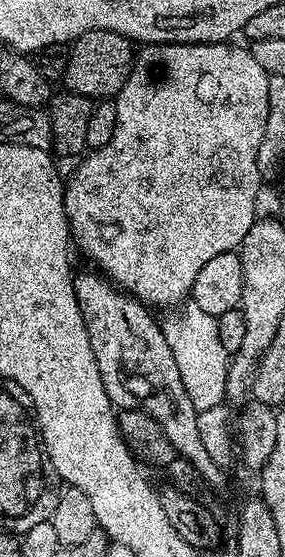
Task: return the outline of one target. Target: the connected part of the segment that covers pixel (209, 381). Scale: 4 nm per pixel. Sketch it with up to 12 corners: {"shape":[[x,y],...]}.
{"shape":[[189,305],[161,332],[197,412],[227,399],[231,353]]}

